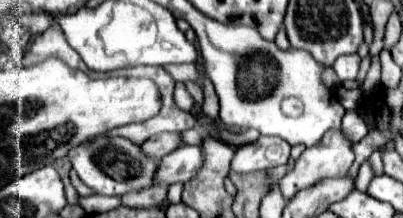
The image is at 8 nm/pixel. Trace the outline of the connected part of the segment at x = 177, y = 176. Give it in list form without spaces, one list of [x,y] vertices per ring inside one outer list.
[[[182,144],[176,148],[176,152],[170,152],[160,160],[160,172],[156,172],[158,184],[176,184],[176,182],[188,182],[192,180],[198,170],[202,168],[204,154],[200,146],[186,146]]]

